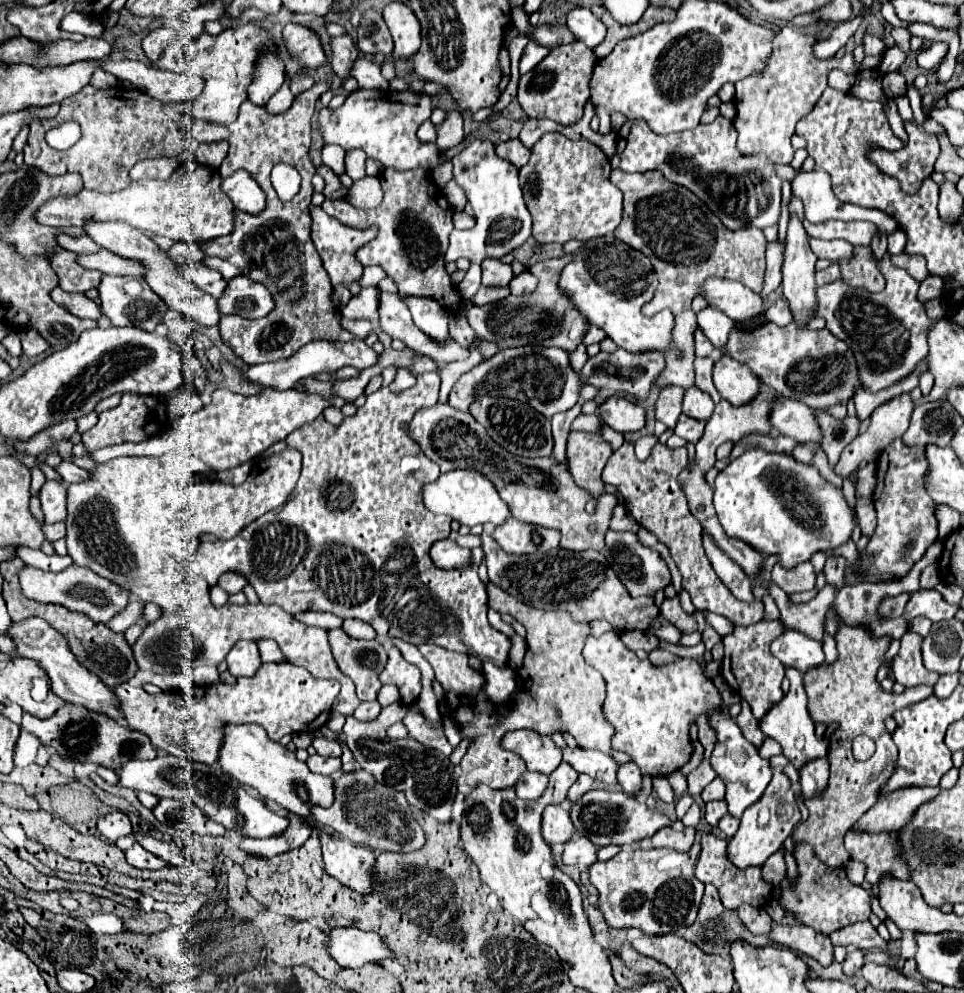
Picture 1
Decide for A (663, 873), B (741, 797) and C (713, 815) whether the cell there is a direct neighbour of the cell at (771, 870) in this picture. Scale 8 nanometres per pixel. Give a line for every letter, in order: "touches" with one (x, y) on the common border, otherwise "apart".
A: apart
B: apart
C: apart

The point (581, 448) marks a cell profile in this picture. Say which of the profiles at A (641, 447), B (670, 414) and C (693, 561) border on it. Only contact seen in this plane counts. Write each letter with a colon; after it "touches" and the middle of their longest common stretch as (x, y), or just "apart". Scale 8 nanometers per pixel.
A: apart
B: apart
C: touches (604, 467)

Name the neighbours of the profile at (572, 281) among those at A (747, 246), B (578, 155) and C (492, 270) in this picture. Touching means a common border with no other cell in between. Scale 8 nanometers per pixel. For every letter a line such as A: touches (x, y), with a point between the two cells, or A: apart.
A: touches (655, 290)
B: touches (598, 237)
C: apart

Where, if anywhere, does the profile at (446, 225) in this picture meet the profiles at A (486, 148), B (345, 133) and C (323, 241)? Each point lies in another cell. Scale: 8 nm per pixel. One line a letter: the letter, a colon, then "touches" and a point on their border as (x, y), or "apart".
A: touches (458, 293)
B: touches (406, 170)
C: touches (353, 227)

